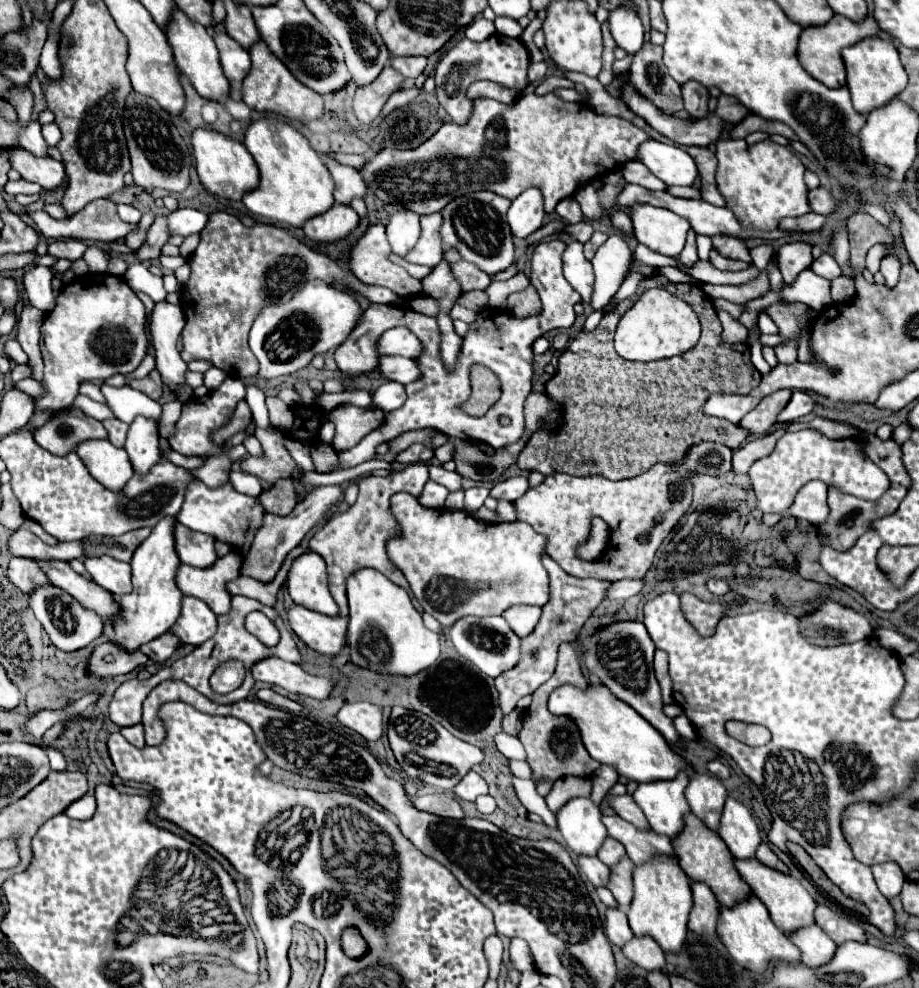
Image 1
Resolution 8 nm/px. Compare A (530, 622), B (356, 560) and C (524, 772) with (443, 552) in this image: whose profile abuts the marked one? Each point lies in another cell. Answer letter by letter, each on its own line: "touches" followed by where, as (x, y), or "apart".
A: touches (521, 604)
B: touches (397, 566)
C: apart

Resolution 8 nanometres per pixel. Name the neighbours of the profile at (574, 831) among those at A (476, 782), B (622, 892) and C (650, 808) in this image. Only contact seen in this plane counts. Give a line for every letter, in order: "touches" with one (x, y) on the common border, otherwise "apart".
A: apart
B: apart
C: apart

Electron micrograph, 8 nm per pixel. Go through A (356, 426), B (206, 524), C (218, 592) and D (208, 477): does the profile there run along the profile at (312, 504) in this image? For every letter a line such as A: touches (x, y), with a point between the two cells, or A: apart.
A: apart
B: touches (254, 536)
C: touches (240, 566)
D: apart

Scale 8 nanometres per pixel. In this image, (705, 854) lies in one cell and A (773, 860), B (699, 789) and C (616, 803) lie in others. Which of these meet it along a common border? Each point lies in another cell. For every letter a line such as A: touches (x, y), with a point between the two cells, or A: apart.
A: apart
B: touches (702, 821)
C: apart

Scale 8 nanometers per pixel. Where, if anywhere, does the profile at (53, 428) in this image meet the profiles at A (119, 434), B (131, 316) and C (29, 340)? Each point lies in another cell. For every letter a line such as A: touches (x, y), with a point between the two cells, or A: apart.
A: touches (104, 428)
B: touches (62, 409)
C: apart

